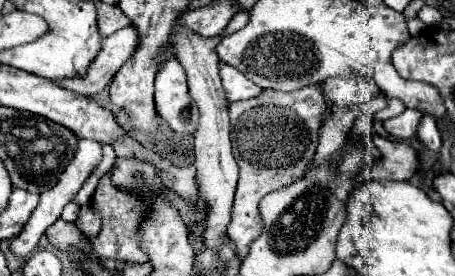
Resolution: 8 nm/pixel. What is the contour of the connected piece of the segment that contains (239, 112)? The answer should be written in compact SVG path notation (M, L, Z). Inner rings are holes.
M307 86L295 92L263 90L257 98L229 104L231 144L239 166L229 236L241 256L249 252L249 244L261 234L259 202L263 196L299 180L313 164L323 114L325 100L321 86Z

